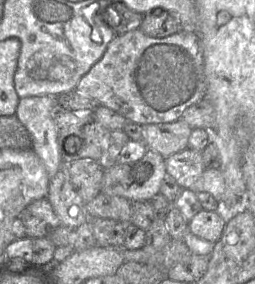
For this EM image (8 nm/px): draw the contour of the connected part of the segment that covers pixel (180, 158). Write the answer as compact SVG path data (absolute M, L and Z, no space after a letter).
M190 147L177 152L165 160L167 174L184 189L200 192L200 179L206 169L202 151Z

